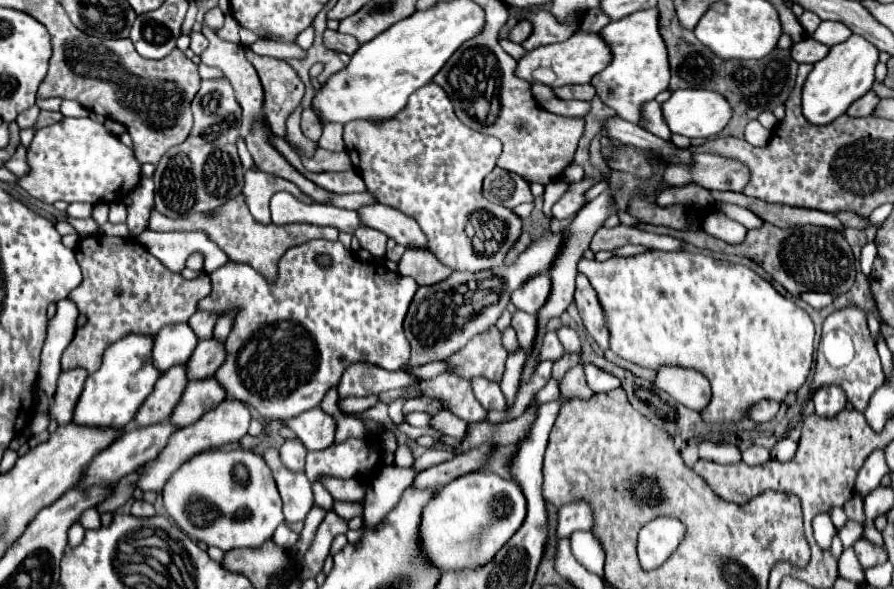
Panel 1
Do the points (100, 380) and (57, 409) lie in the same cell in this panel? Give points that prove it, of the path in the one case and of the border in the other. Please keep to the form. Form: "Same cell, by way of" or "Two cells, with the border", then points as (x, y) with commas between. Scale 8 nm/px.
Two cells, with the border (71, 423), (73, 409), (76, 407), (77, 401), (80, 399), (80, 394), (84, 389), (85, 381), (87, 380), (89, 374)

